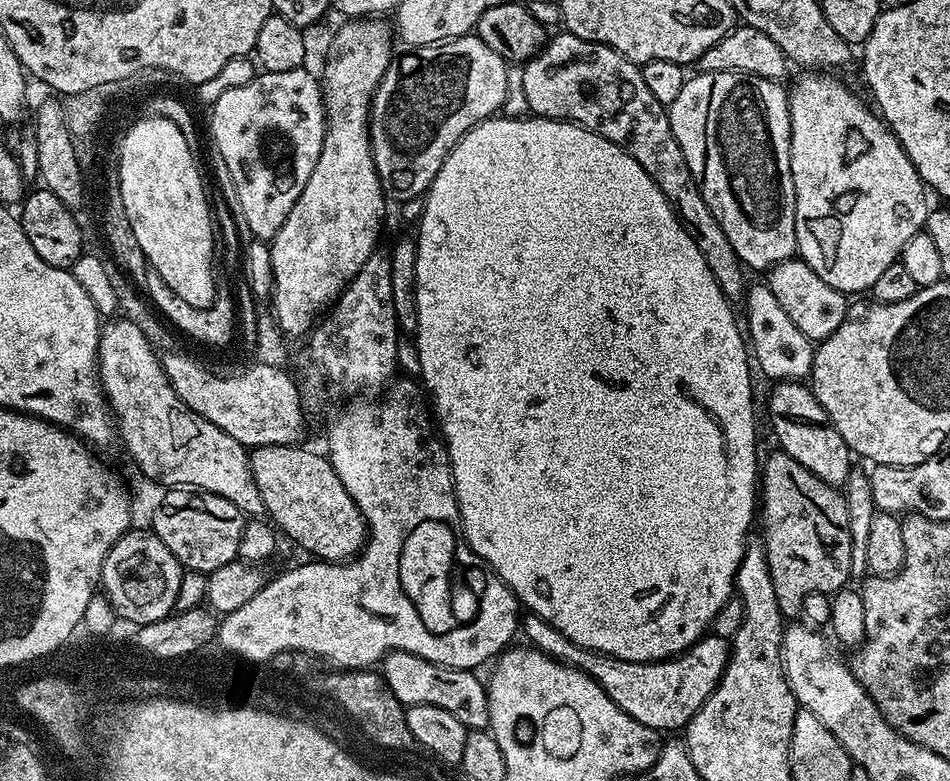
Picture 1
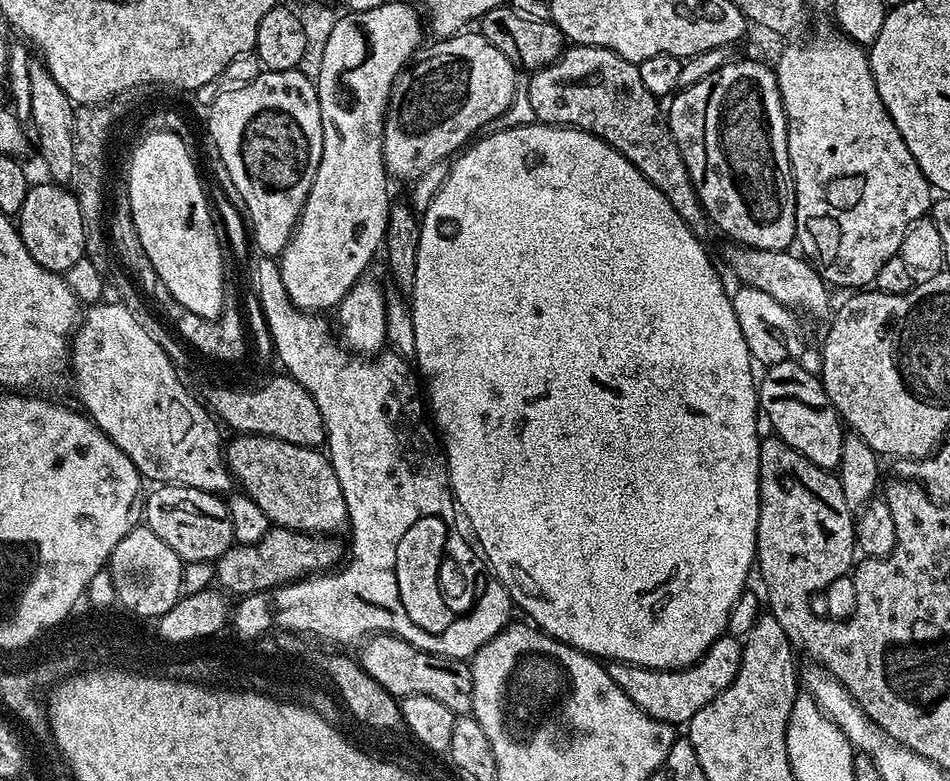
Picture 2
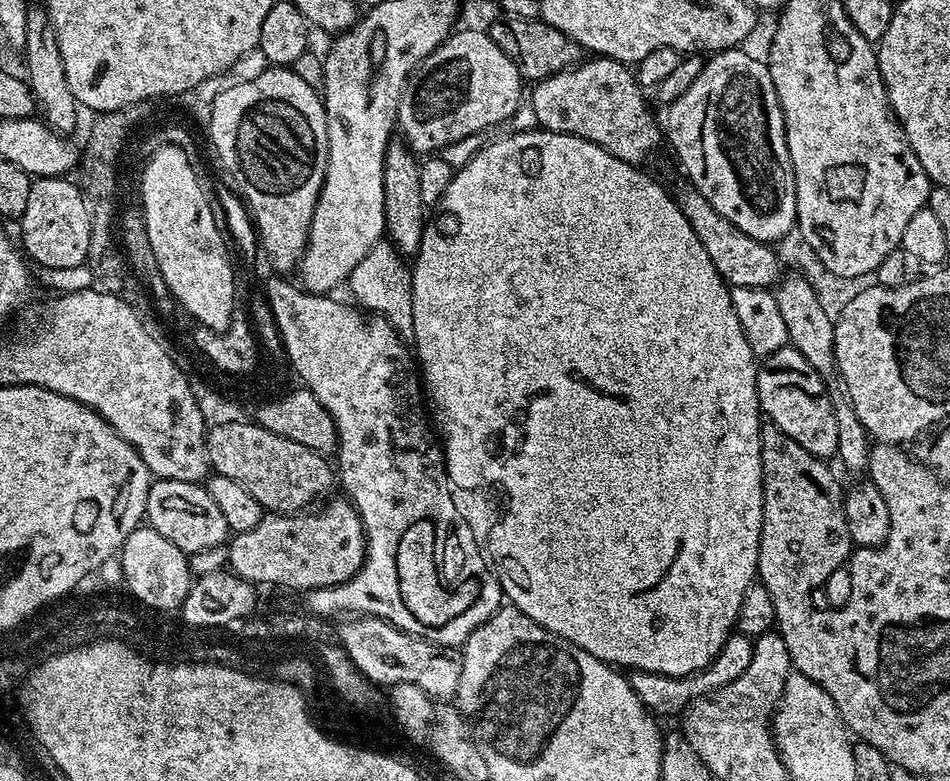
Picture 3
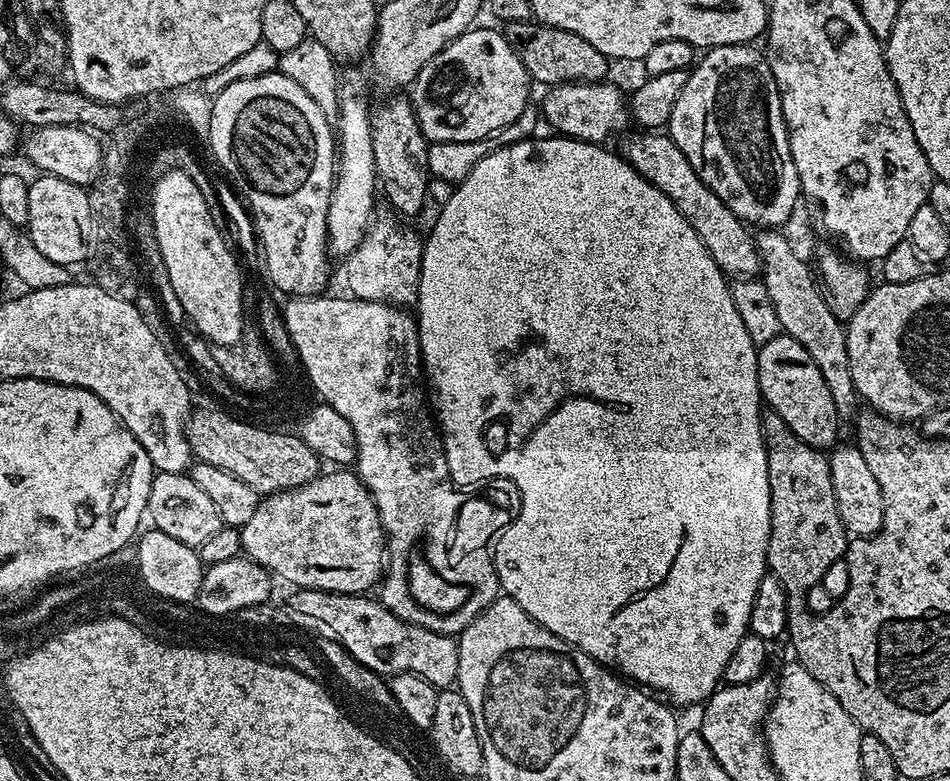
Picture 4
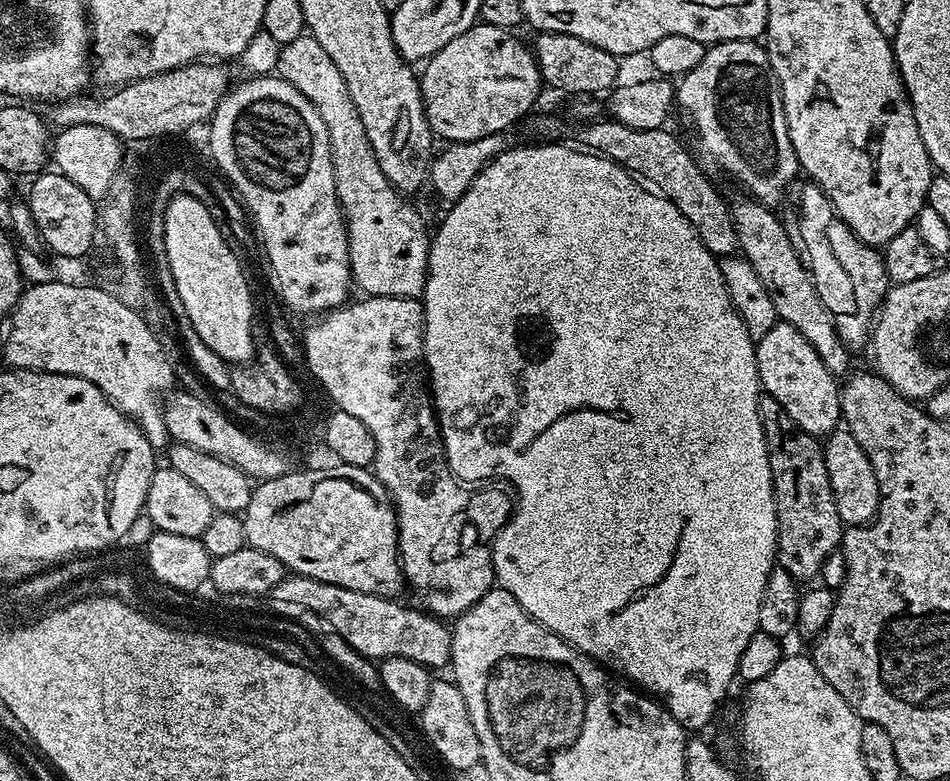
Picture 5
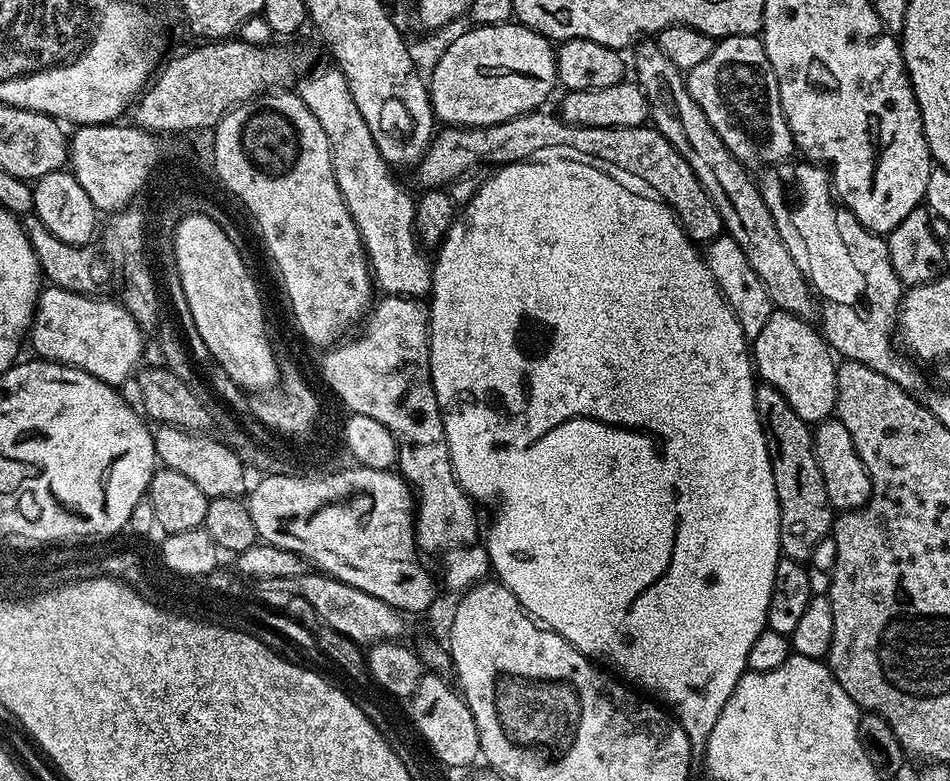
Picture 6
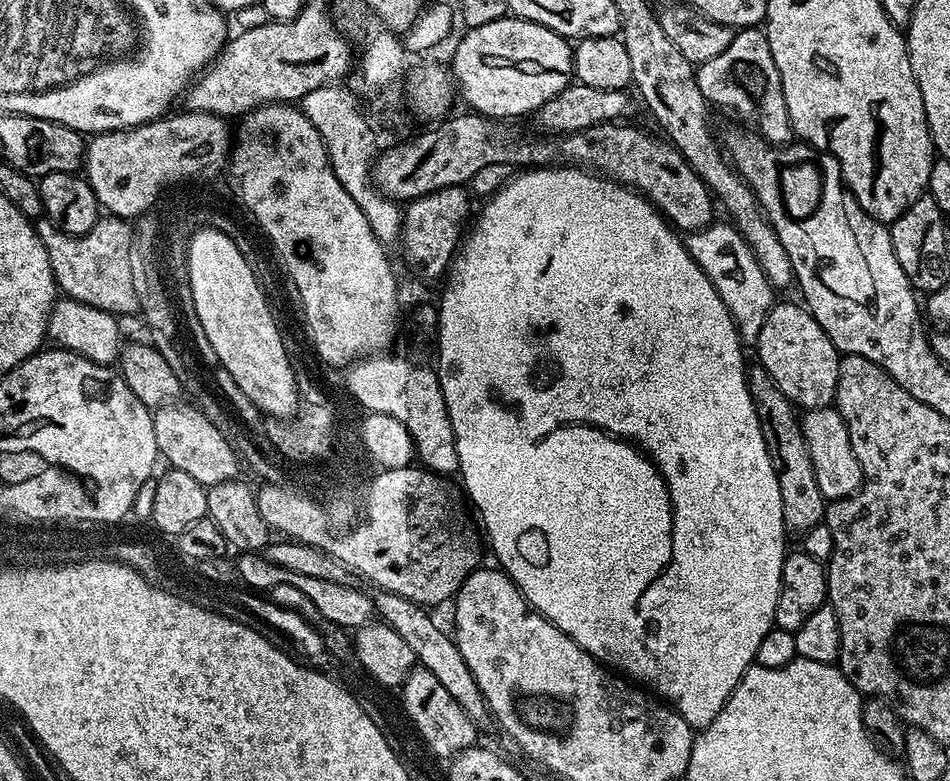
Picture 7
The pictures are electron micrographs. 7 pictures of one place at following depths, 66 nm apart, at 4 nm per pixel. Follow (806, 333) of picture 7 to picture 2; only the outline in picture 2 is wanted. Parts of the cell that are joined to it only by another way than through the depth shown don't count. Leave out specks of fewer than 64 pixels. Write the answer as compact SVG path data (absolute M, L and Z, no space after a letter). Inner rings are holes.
M799 359L767 365L768 372L758 384L758 408L772 423L771 431L784 440L798 454L810 458L814 466L829 470L839 469L842 458L842 441L846 435L845 425L832 407L819 375L800 365Z

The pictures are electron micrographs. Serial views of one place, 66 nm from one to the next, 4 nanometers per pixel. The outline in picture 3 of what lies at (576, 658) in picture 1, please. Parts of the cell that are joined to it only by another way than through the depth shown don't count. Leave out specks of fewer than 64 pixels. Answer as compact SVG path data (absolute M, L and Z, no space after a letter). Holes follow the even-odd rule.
M733 631L728 636L722 650L716 655L714 662L701 672L696 672L693 676L663 676L653 672L633 671L630 679L634 694L647 706L657 717L672 716L675 712L687 709L696 703L702 696L708 696L712 692L718 691L722 686L730 686L730 682L738 682L750 667L750 660L754 658L754 640L751 636L744 636L740 631Z

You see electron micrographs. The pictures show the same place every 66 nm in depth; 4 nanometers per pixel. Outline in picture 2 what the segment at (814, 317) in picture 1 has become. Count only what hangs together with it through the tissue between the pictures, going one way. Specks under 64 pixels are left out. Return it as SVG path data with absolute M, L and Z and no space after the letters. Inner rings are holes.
M743 246L728 247L732 248L725 250L724 260L732 267L732 272L740 279L741 285L749 284L754 286L754 290L763 290L765 294L770 294L770 298L775 298L777 302L782 302L782 306L797 313L809 312L812 316L826 315L825 317L829 315L829 285L803 255L792 250L775 252Z

